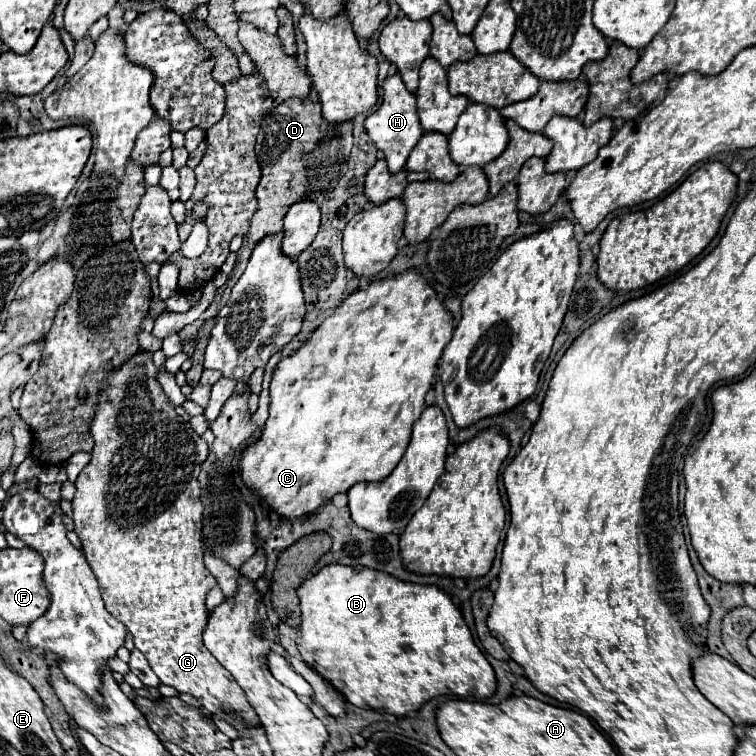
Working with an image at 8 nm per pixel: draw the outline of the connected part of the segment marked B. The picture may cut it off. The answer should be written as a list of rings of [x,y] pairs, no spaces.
[[[328,564],[298,586],[298,598],[302,610],[298,650],[302,660],[354,706],[382,708],[394,716],[406,716],[440,694],[480,700],[492,696],[496,690],[496,676],[490,662],[474,644],[460,610],[438,586],[404,582],[372,568]]]

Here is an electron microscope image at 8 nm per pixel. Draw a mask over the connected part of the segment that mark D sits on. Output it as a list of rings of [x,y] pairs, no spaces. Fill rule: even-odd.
[[[288,100],[284,104],[278,104],[270,110],[270,114],[262,120],[258,142],[256,142],[256,156],[262,170],[262,178],[256,186],[256,198],[258,198],[258,210],[252,216],[252,224],[248,234],[244,236],[242,248],[236,252],[238,260],[234,264],[234,270],[228,274],[228,282],[220,287],[214,301],[200,320],[188,324],[180,336],[182,336],[182,352],[188,356],[188,360],[194,358],[196,350],[196,332],[204,322],[215,318],[220,310],[230,299],[230,288],[236,284],[240,274],[244,272],[248,258],[254,250],[254,246],[270,234],[282,232],[282,220],[288,212],[288,208],[300,200],[322,200],[326,192],[330,192],[336,184],[336,178],[342,178],[348,170],[348,156],[352,150],[352,126],[344,124],[328,124],[320,116],[320,104],[308,100]],[[350,128],[350,130],[344,130]],[[320,184],[320,186],[318,186]]]

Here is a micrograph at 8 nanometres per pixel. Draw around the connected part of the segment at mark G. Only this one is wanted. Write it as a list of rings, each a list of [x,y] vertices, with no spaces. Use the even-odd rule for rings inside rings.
[[[140,350],[120,368],[106,374],[102,388],[98,390],[90,434],[96,444],[90,462],[76,480],[72,512],[74,532],[78,534],[84,556],[98,578],[106,610],[128,628],[134,636],[136,648],[146,656],[162,684],[176,688],[180,694],[198,698],[206,710],[232,724],[240,736],[256,730],[260,720],[252,704],[246,700],[244,690],[202,644],[202,632],[208,620],[206,594],[216,586],[216,578],[204,566],[200,536],[202,504],[198,474],[200,464],[208,456],[208,444],[174,412],[174,406],[164,396],[156,380],[152,352]]]

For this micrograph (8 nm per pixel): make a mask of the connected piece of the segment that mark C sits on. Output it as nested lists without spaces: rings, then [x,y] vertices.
[[[408,268],[408,270],[404,270],[404,272],[400,272],[392,278],[374,280],[374,282],[368,284],[366,290],[352,292],[334,310],[334,314],[324,318],[324,322],[310,334],[310,338],[292,356],[284,356],[278,362],[278,366],[274,368],[272,382],[270,382],[270,416],[264,424],[260,440],[256,444],[252,444],[242,454],[242,460],[240,460],[240,470],[242,470],[242,478],[244,478],[246,486],[250,486],[260,498],[264,498],[268,502],[268,506],[272,510],[276,510],[280,516],[296,518],[296,516],[302,516],[302,514],[316,512],[326,500],[330,500],[338,492],[346,492],[356,482],[380,482],[380,480],[384,480],[396,468],[400,458],[404,456],[406,446],[410,442],[412,426],[420,418],[422,410],[426,408],[424,396],[432,386],[432,378],[434,378],[438,360],[442,356],[444,346],[450,342],[452,330],[454,330],[452,312],[442,304],[436,290],[428,284],[428,280],[416,268]]]

